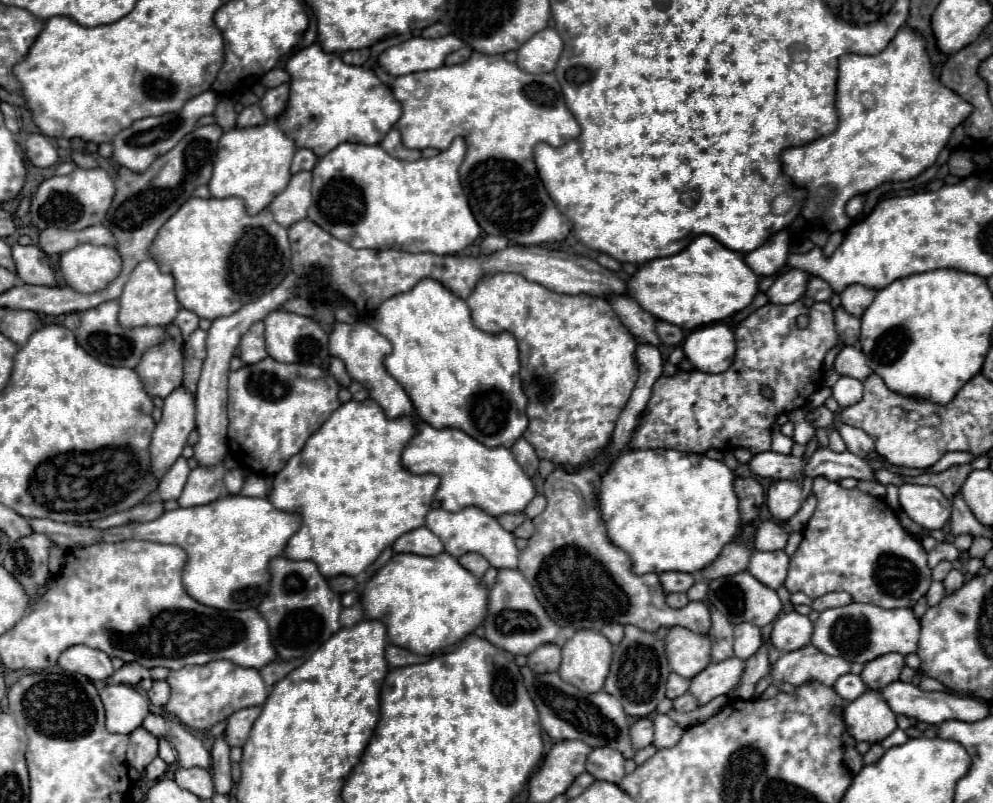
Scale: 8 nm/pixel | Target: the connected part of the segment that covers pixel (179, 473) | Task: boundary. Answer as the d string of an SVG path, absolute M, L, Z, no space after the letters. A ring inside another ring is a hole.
M180 457L172 469L164 475L164 479L160 481L158 485L158 493L162 497L162 501L168 501L168 499L178 499L182 489L184 489L184 483L188 479L188 473L190 473L190 467L186 463L184 457Z

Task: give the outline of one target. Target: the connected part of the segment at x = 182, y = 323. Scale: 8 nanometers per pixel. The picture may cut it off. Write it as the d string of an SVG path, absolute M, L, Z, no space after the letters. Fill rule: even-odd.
M180 309L178 311L178 317L174 319L174 323L182 329L182 335L186 339L198 327L198 317L192 311L188 311L188 309Z

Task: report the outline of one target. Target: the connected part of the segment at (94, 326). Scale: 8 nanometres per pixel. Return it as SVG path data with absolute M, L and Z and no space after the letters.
M106 301L94 309L86 309L80 313L80 327L74 331L78 345L90 353L92 357L96 357L98 361L110 365L110 367L136 367L136 363L140 361L142 353L152 347L158 345L166 339L164 335L164 327L158 329L150 329L150 327L142 327L142 329L122 329L118 325L118 301Z

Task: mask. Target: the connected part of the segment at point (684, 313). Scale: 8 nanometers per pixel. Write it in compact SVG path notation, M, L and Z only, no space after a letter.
M698 235L684 251L652 259L638 267L626 281L626 293L652 317L668 321L686 331L732 317L752 303L758 277L744 263L744 255L726 249L710 235Z

